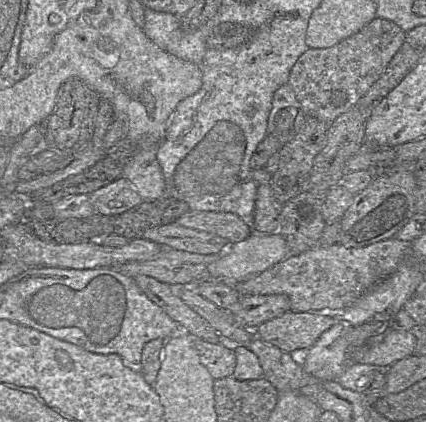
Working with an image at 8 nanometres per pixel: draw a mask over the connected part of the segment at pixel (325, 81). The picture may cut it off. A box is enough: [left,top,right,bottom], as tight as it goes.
[288,17,406,123]

